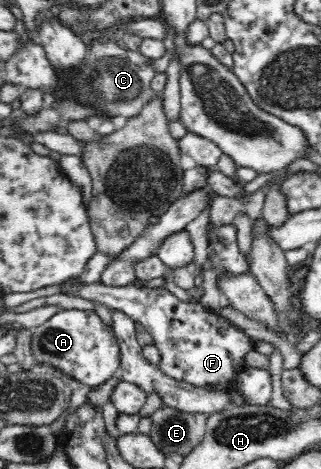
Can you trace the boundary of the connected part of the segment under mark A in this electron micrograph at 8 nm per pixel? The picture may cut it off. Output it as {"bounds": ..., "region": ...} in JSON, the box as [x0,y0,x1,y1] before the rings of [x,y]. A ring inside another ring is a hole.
{"bounds":[30,309,121,391],"region":[[[70,309],[58,311],[41,325],[30,329],[30,351],[39,365],[53,367],[66,381],[75,381],[90,391],[98,390],[121,369],[121,349],[113,328],[94,310]]]}

